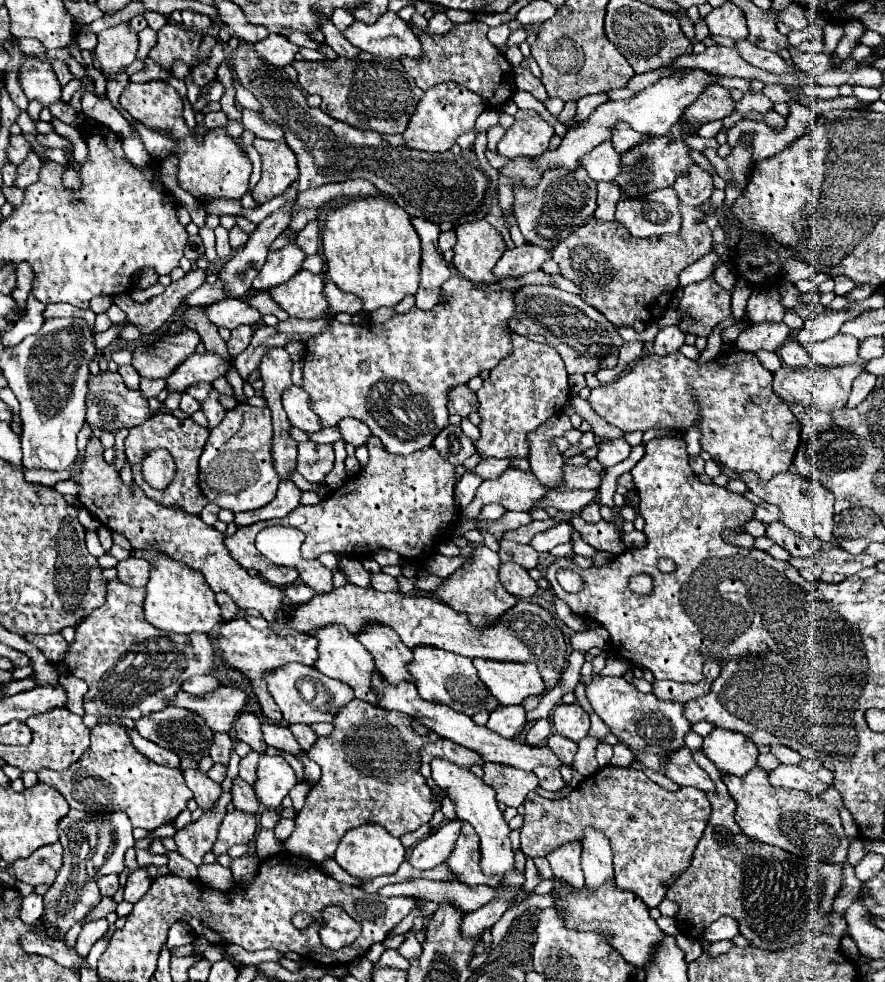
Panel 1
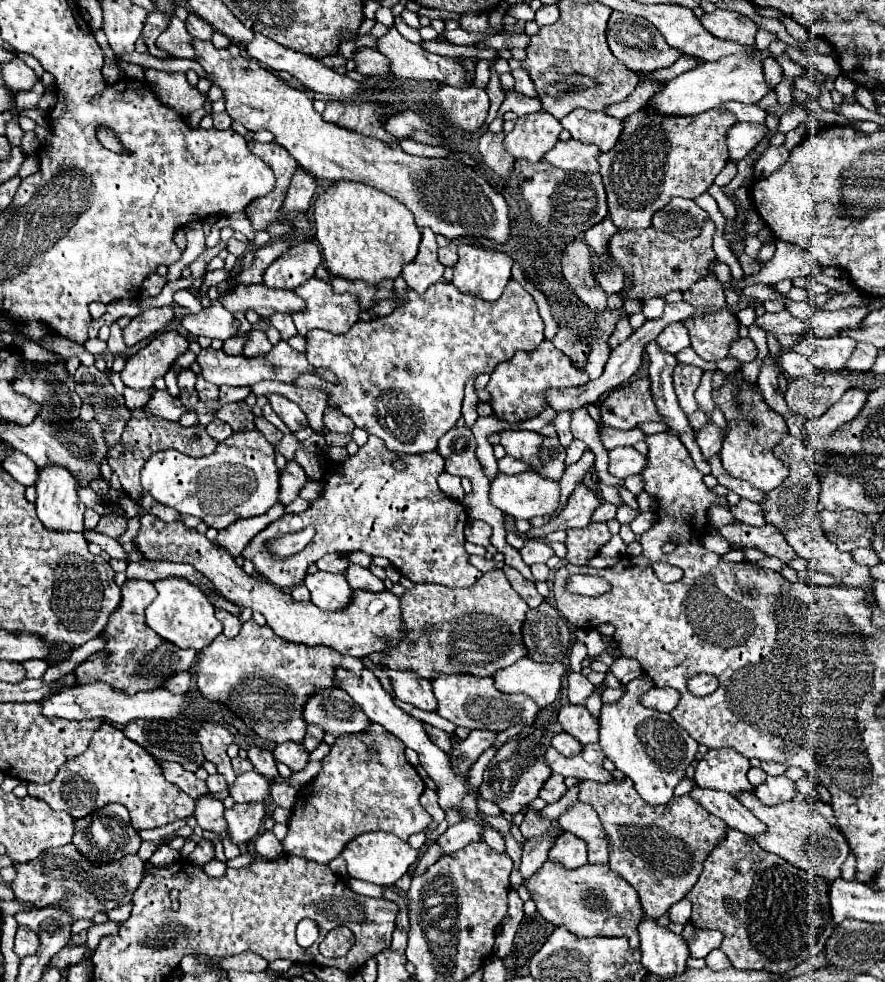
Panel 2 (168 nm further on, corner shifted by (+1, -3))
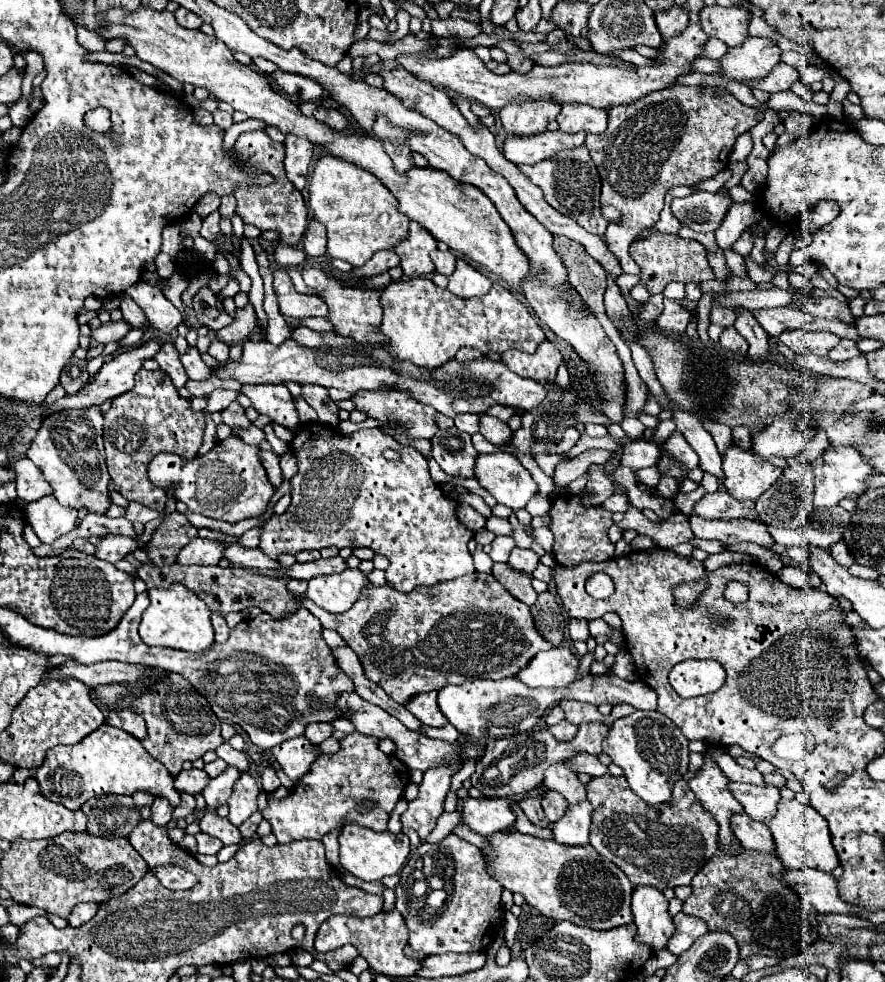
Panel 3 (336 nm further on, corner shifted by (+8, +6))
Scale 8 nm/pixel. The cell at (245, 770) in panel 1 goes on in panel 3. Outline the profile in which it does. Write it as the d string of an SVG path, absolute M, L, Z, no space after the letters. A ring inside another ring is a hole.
M223 742L217 750L217 756L219 758L223 758L229 766L235 766L237 770L247 770L247 758L245 758L245 754L243 752L239 752L239 750L235 750L235 748L231 748L227 742Z

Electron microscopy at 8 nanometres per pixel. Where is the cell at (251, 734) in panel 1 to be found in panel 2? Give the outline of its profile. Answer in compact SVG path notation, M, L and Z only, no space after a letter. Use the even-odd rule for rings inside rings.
M250 747L248 759L252 761L252 765L256 767L258 773L266 775L268 779L276 779L278 777L278 769L276 769L276 763L274 763L274 757L272 757L272 751L270 749Z

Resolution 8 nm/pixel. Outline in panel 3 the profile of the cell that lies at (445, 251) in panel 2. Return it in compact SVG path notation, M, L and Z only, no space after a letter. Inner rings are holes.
M433 250L431 252L431 258L433 258L433 262L435 262L435 270L439 272L439 274L445 274L445 276L449 276L453 270L455 270L455 254L451 252L451 250L447 250L447 252L441 252L441 250Z

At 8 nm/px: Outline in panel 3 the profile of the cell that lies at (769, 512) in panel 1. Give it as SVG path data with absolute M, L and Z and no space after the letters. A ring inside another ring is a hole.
M713 492L705 494L691 514L697 514L707 520L733 520L733 518L751 518L759 520L759 514L755 510L755 502L747 500L735 500L727 492Z

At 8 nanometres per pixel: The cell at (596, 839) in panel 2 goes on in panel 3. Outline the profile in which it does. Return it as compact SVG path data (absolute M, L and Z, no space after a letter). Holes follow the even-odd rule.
M557 762L545 770L545 782L549 790L555 790L567 798L569 804L585 800L585 784L579 782L579 774L567 766L567 762Z

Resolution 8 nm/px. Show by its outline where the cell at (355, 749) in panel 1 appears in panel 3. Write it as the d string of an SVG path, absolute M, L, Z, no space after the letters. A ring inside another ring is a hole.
M355 732L341 740L341 750L337 754L323 754L317 758L309 774L297 782L291 796L283 800L269 798L267 808L261 810L261 816L271 824L279 844L303 838L321 840L339 824L349 822L379 832L387 830L389 814L403 796L407 782L409 778L403 762L399 762L395 756L383 754L377 746L377 738L367 738L365 734ZM363 800L375 802L375 808L361 810L359 804Z

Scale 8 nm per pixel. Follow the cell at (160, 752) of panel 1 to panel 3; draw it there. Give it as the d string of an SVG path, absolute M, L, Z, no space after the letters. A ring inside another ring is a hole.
M191 768L191 770L183 770L177 780L175 780L175 786L187 794L199 794L209 782L209 776L205 770L197 770L197 768Z

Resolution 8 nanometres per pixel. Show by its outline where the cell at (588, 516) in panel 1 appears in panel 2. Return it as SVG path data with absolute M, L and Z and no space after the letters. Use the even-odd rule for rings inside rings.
M602 503L594 513L592 513L592 517L590 517L590 521L592 523L604 523L604 521L608 521L608 519L612 519L616 515L616 505L612 505L612 503Z

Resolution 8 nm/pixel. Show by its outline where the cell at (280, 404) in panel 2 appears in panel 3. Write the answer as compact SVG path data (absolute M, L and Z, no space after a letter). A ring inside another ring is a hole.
M243 384L241 394L245 394L253 402L253 408L259 414L267 414L273 422L277 422L289 430L295 430L301 424L287 386L281 386L281 384Z

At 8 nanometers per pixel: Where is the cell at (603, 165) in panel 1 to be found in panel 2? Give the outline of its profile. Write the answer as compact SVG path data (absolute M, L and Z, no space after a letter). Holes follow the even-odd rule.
M570 139L566 143L558 141L542 161L552 163L564 171L582 171L582 173L598 173L598 155L600 149L594 145L586 145L582 141Z

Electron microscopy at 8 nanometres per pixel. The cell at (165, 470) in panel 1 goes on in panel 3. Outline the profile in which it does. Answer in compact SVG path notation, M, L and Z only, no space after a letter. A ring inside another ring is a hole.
M237 436L217 442L209 454L195 460L185 460L175 454L157 454L147 474L151 482L167 490L177 486L175 498L185 502L191 512L229 524L261 516L275 492L259 462L259 448L245 444Z

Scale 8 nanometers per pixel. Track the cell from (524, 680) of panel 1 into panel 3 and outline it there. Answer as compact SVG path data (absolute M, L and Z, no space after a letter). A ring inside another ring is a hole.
M551 648L537 654L529 666L517 674L517 678L531 688L569 686L575 680L581 680L579 658L571 652L571 648Z

